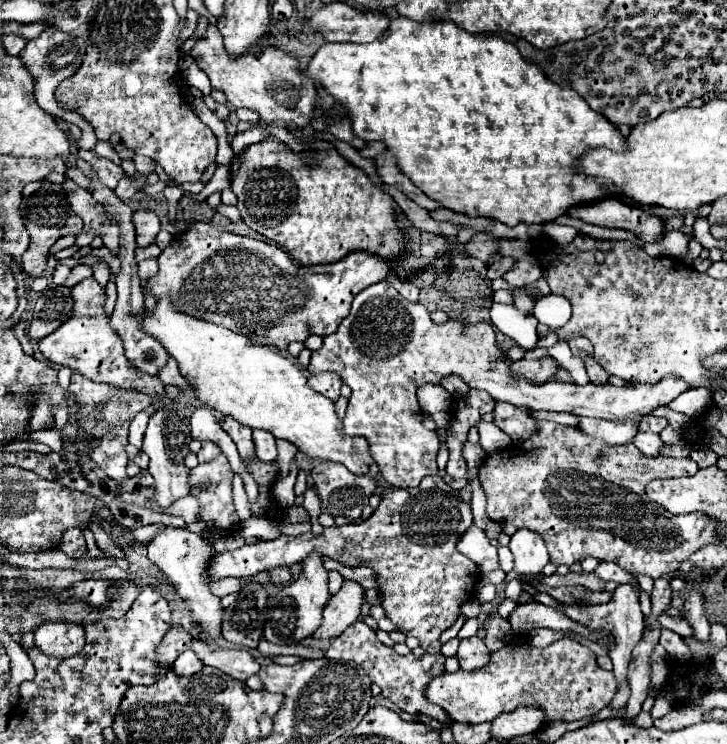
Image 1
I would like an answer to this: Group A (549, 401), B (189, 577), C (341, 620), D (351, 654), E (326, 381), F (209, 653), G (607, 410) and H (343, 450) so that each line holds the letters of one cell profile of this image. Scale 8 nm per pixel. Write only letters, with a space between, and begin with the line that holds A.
A G
B
C
D
E
F
H

